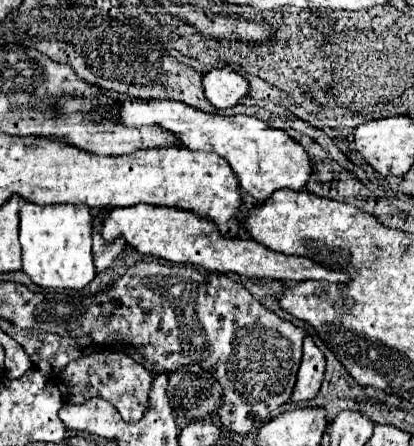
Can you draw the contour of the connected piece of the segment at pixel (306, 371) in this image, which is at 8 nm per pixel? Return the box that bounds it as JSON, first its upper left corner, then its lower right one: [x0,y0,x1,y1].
[291,336,325,402]

